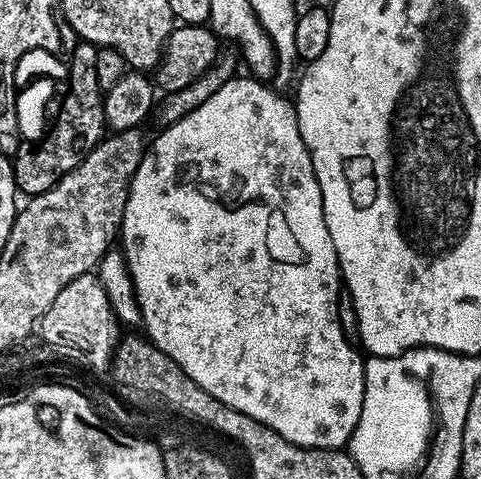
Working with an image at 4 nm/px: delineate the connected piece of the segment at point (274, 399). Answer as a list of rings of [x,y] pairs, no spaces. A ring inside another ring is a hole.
[[[235,77],[228,79],[226,85],[222,85],[218,89],[218,93],[214,93],[206,101],[202,101],[202,105],[198,105],[198,109],[186,113],[186,117],[182,117],[176,123],[167,124],[167,126],[161,130],[164,132],[162,132],[153,143],[151,140],[150,146],[145,150],[142,161],[138,165],[138,169],[132,178],[132,184],[128,190],[126,209],[124,210],[124,220],[120,226],[118,239],[121,244],[124,242],[124,244],[122,244],[122,250],[124,259],[128,262],[132,284],[136,290],[136,300],[140,306],[140,323],[142,324],[143,334],[154,346],[158,349],[162,349],[162,353],[166,353],[166,357],[173,359],[175,363],[184,370],[186,377],[190,377],[202,389],[206,389],[206,393],[210,393],[210,397],[222,401],[230,409],[238,409],[238,413],[246,413],[246,417],[254,417],[254,421],[258,421],[262,425],[274,429],[279,435],[286,437],[286,441],[290,441],[294,445],[298,445],[299,447],[340,449],[351,439],[354,429],[358,425],[358,417],[362,413],[362,401],[364,400],[364,359],[362,358],[361,352],[357,350],[354,344],[342,333],[340,322],[338,321],[338,297],[342,290],[340,262],[336,256],[334,241],[330,241],[330,229],[326,229],[326,217],[324,216],[324,206],[322,205],[322,189],[316,180],[312,158],[306,149],[306,145],[302,141],[302,133],[298,129],[298,117],[296,116],[295,106],[293,106],[289,100],[287,103],[278,92],[271,91],[271,89],[267,87],[269,86],[267,82],[255,77],[247,78],[248,79],[241,79],[241,77]]]

